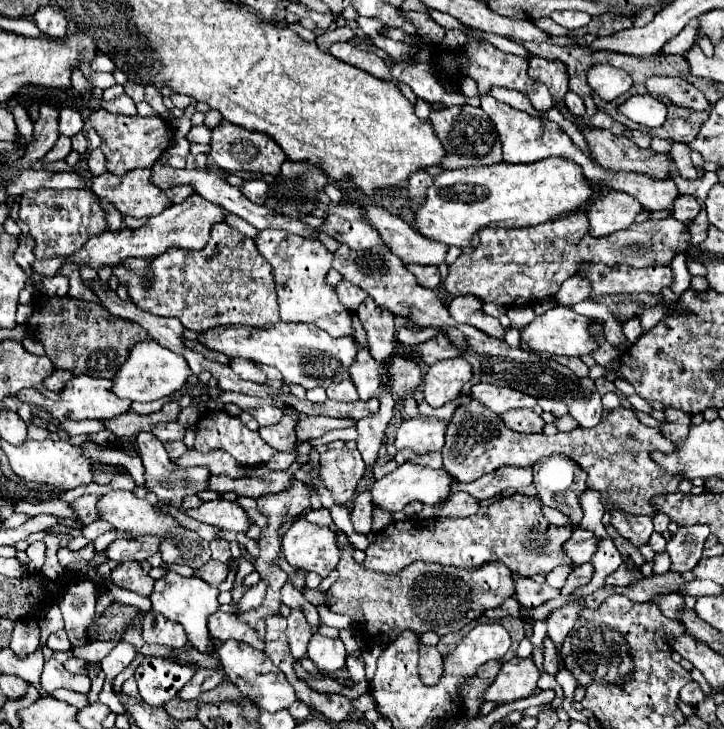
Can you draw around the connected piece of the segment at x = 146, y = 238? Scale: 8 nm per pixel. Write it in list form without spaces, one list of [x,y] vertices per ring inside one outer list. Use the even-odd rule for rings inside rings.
[[[193,192],[185,202],[181,204],[171,204],[167,206],[161,214],[149,218],[141,228],[137,230],[117,230],[117,232],[103,232],[99,236],[89,238],[89,242],[75,252],[73,256],[69,256],[67,262],[75,262],[75,264],[89,264],[91,268],[99,268],[99,266],[117,266],[123,260],[131,258],[131,256],[159,256],[163,252],[167,252],[169,248],[183,248],[183,250],[201,250],[205,248],[211,228],[217,222],[225,222],[225,210],[209,200],[205,200],[203,196],[199,196],[197,192]]]

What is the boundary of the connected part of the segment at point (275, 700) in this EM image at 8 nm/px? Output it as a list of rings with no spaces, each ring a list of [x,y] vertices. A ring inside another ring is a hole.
[[[227,640],[219,646],[217,656],[225,670],[225,676],[231,682],[239,682],[237,688],[241,690],[241,694],[245,694],[245,698],[249,698],[261,710],[277,712],[281,708],[289,708],[297,700],[295,690],[287,682],[285,674],[281,674],[281,670],[277,670],[277,666],[273,666],[273,662],[269,662],[269,658],[265,658],[265,654],[255,650],[253,646],[245,642],[237,642],[237,640]]]

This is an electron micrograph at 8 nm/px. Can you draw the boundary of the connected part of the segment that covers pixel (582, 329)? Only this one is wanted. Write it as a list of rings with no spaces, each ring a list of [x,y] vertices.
[[[555,306],[551,310],[547,310],[545,314],[537,316],[529,326],[525,326],[521,330],[521,340],[527,342],[533,350],[541,350],[541,352],[549,352],[553,356],[585,356],[595,352],[599,346],[593,338],[593,334],[589,332],[589,326],[595,322],[595,318],[587,318],[577,314],[571,308],[565,306]]]

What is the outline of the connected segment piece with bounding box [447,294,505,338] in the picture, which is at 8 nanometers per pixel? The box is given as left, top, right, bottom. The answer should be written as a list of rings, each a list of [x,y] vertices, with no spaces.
[[[473,294],[453,298],[453,302],[449,304],[447,310],[449,310],[451,318],[455,318],[457,322],[475,326],[489,336],[503,338],[503,334],[505,334],[505,328],[499,324],[499,320],[493,316],[487,316],[483,312],[483,302],[479,298],[473,298]]]

